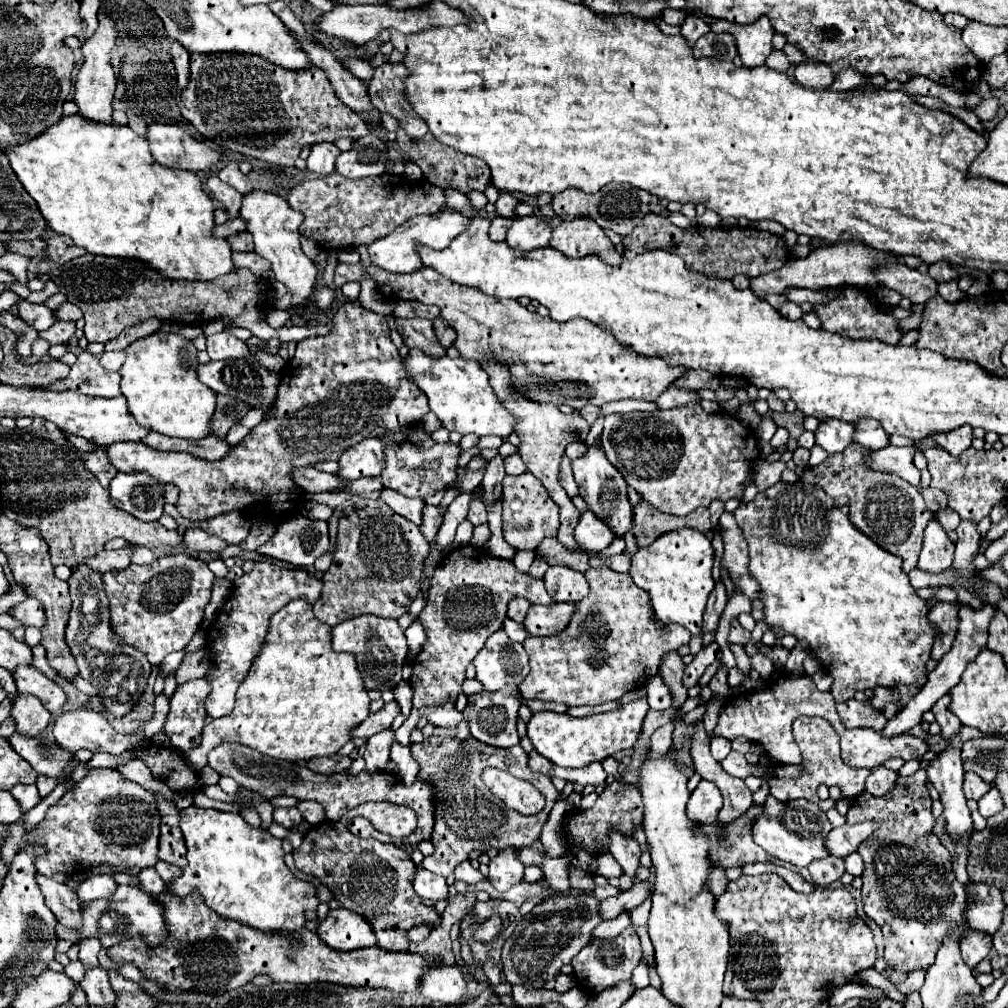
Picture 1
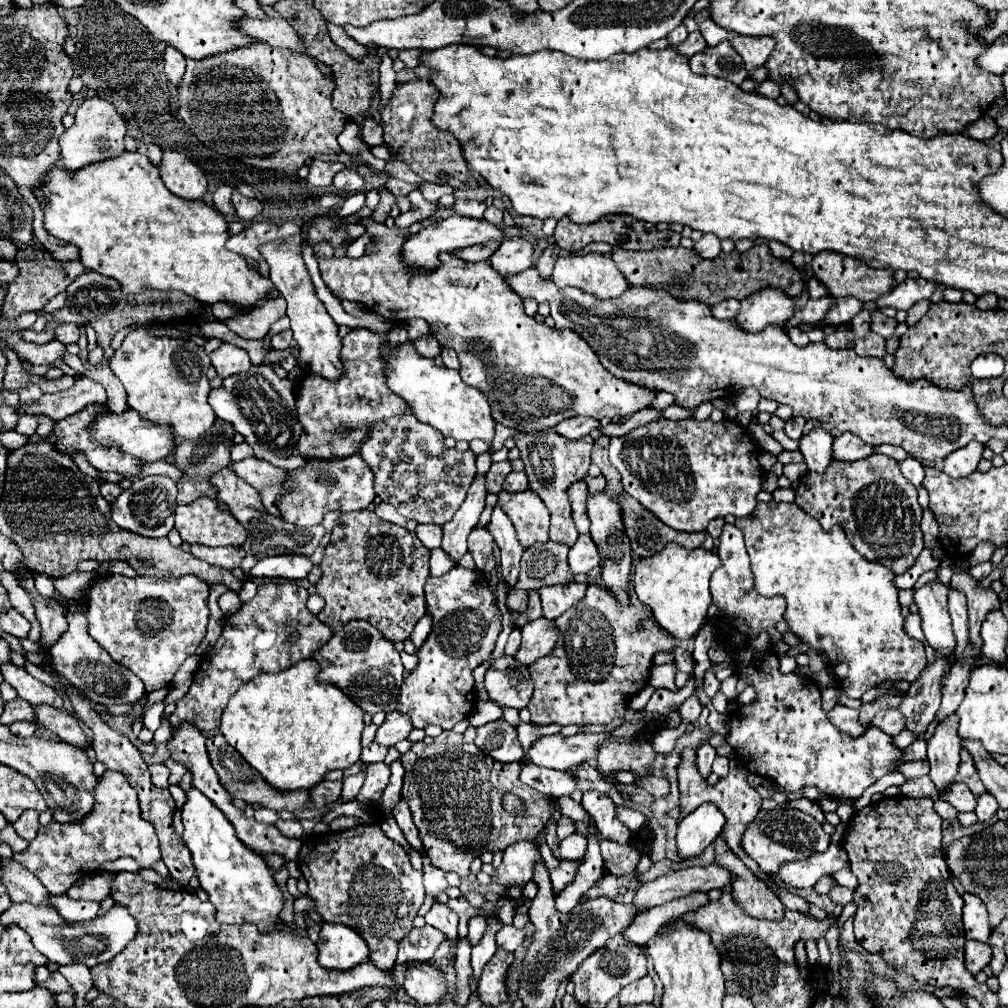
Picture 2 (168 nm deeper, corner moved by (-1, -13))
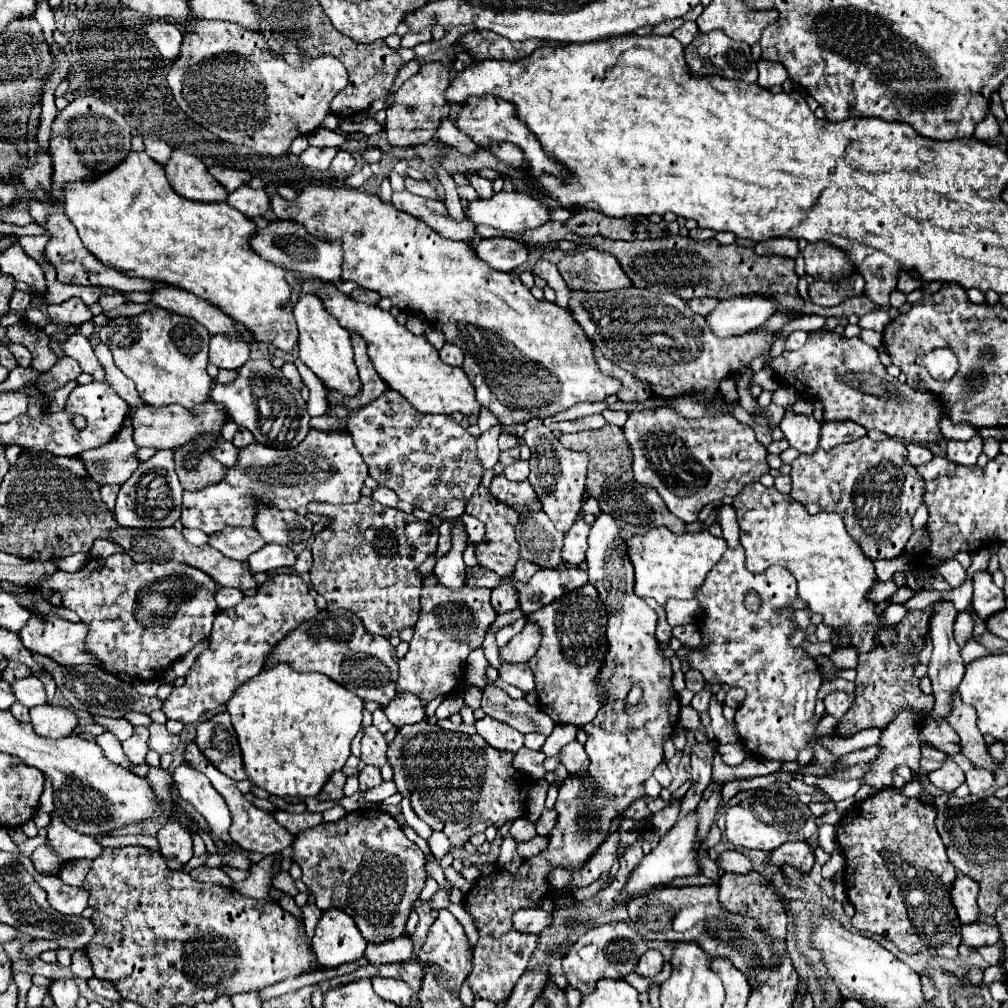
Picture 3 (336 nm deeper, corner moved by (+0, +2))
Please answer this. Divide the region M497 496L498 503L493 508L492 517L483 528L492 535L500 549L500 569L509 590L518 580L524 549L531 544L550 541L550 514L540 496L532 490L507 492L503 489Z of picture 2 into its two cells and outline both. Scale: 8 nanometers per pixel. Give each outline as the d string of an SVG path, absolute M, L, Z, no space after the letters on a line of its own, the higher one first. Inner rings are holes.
M503 489L497 496L498 507L510 518L523 548L550 541L550 514L536 492L529 489L507 492Z
M498 504L495 506L490 521L483 528L492 535L493 541L500 549L500 569L504 581L507 583L507 590L509 590L510 587L514 587L514 583L518 580L521 557L525 548L519 544L516 529L514 529L510 518L503 512L502 508L498 507Z

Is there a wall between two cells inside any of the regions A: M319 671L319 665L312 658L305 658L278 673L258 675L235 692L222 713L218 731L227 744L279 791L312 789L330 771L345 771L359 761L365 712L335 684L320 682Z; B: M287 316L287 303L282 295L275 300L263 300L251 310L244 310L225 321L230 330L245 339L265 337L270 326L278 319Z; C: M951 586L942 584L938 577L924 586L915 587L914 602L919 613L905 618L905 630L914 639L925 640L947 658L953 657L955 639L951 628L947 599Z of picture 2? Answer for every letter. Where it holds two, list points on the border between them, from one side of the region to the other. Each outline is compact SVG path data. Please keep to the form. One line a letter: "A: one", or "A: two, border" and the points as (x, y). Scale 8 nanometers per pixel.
A: one
B: one
C: two, border (919, 612), (921, 626), (924, 639)

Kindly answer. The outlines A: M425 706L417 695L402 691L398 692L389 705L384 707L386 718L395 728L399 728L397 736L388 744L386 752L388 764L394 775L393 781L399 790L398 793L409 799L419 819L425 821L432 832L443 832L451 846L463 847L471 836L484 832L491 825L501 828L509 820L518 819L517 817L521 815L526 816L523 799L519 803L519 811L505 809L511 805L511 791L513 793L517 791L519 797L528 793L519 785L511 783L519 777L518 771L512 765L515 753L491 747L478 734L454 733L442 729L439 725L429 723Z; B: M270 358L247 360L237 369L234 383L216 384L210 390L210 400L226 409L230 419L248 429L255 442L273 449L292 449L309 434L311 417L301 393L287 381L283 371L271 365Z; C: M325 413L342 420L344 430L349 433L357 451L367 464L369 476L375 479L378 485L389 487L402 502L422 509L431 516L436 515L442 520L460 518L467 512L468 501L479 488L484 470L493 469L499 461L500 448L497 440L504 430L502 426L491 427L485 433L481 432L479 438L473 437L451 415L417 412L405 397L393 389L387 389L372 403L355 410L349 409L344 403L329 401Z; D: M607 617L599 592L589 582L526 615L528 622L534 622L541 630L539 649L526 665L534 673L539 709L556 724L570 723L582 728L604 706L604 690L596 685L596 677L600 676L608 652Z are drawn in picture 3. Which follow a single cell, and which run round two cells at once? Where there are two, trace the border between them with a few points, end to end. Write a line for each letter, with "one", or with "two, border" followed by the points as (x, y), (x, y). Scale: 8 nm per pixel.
A: two, border (426, 720), (404, 724), (399, 728)
B: one
C: two, border (476, 438), (475, 454), (483, 470)
D: one

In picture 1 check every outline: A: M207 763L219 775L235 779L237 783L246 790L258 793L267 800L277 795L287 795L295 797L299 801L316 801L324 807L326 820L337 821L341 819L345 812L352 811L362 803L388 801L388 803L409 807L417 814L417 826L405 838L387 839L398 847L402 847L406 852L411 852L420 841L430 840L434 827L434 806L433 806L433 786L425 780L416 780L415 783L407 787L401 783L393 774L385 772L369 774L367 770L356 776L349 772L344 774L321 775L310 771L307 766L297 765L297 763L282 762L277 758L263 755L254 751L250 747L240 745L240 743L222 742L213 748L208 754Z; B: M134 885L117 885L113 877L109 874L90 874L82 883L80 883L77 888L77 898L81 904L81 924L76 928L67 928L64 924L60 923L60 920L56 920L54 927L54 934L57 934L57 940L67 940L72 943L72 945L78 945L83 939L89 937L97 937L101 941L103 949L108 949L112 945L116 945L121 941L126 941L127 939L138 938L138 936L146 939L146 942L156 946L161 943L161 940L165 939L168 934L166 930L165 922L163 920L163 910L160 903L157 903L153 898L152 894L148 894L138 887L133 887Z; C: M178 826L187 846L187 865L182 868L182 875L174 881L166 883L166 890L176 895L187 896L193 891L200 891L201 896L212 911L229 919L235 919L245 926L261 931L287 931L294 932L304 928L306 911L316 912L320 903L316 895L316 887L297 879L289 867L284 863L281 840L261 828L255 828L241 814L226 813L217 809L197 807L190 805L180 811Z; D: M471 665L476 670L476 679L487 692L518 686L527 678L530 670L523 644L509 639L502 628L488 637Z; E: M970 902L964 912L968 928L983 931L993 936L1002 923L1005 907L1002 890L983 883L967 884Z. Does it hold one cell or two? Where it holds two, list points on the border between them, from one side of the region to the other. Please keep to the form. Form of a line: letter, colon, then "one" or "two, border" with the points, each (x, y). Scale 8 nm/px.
A: one
B: two, border (118, 885), (108, 897), (96, 898), (82, 904)
C: one
D: one
E: one

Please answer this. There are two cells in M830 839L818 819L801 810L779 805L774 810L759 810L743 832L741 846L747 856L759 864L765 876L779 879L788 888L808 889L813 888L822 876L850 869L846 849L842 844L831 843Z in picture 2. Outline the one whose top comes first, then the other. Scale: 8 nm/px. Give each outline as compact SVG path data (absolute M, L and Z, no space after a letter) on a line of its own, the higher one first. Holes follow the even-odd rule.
M779 805L774 810L759 810L754 820L747 825L742 836L742 849L747 856L759 864L759 868L767 877L780 872L782 865L794 860L804 860L828 849L831 836L822 830L818 819L805 814L801 810L782 808Z
M830 843L824 852L816 853L804 860L794 860L782 865L780 872L771 876L779 879L788 888L808 889L813 888L820 877L833 875L840 870L850 869L846 849L842 844Z

